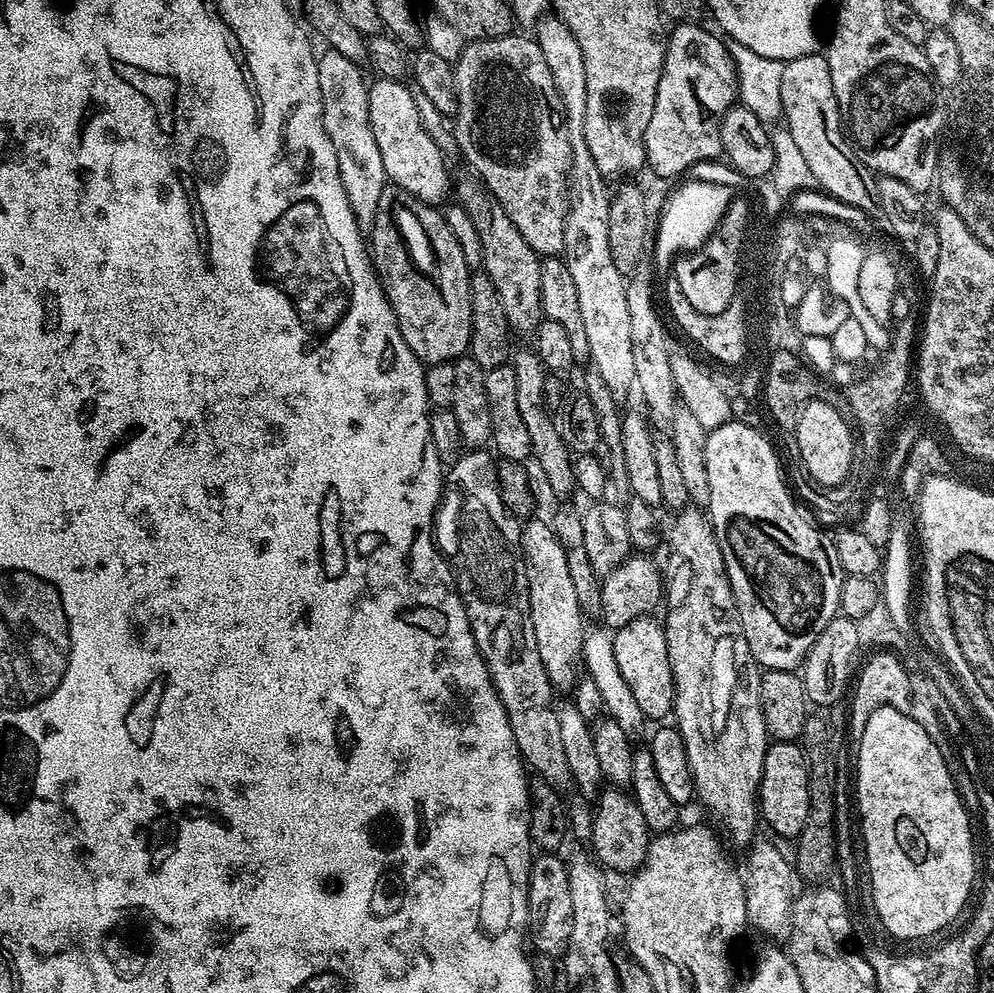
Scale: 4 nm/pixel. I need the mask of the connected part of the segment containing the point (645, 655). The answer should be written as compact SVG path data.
M651 615L640 616L634 622L615 629L614 658L618 661L618 670L622 670L622 678L626 678L626 686L634 694L642 714L649 721L660 720L671 713L676 698L676 683L672 677L670 654L666 646L664 625Z

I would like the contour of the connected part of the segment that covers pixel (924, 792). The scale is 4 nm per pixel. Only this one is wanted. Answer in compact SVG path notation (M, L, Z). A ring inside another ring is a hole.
M879 708L870 714L862 736L856 748L854 759L854 804L858 809L858 828L862 833L864 856L868 861L869 876L872 879L873 902L878 910L878 918L882 918L882 926L887 935L897 936L900 940L920 940L923 936L932 936L940 932L960 911L972 892L972 879L976 876L976 852L972 849L972 824L970 813L965 808L960 793L957 792L956 783L952 780L953 769L948 768L944 761L941 745L931 740L926 730L916 721L912 721L903 712L893 708Z

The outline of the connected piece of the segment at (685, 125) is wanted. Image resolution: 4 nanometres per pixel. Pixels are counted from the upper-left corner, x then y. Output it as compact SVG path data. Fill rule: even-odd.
M680 22L675 25L676 28L672 33L667 33L666 47L664 50L664 69L658 82L658 94L654 98L654 114L650 114L650 126L646 126L644 135L644 149L646 150L646 164L650 169L653 168L660 176L676 176L679 172L684 172L687 168L692 168L695 164L700 164L703 160L712 160L717 155L723 153L724 147L720 141L720 124L724 121L724 115L728 113L729 108L737 103L737 70L732 61L732 55L729 52L729 45L723 44L718 37L712 32L707 32L701 25L696 22Z

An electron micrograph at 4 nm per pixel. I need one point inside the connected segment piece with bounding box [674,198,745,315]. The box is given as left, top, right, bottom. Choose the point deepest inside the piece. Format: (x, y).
(705, 275)

